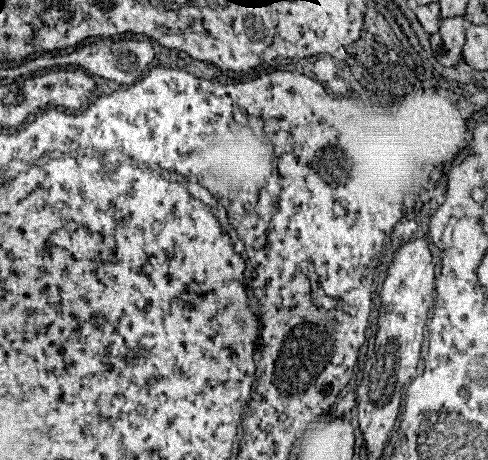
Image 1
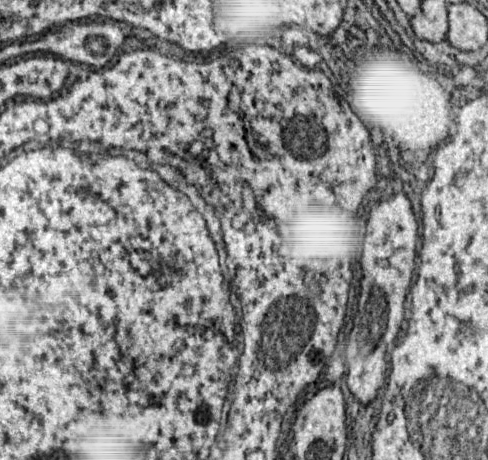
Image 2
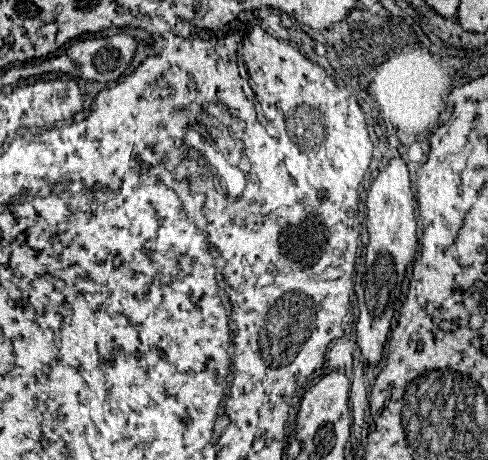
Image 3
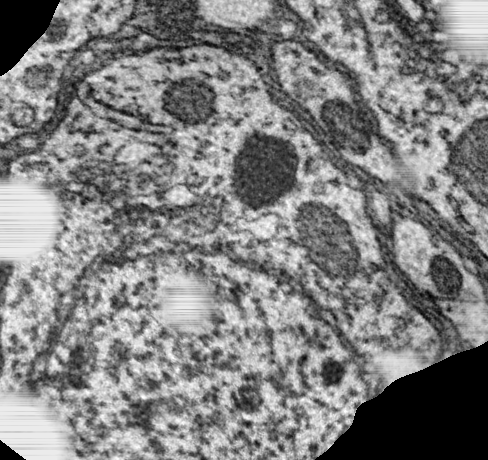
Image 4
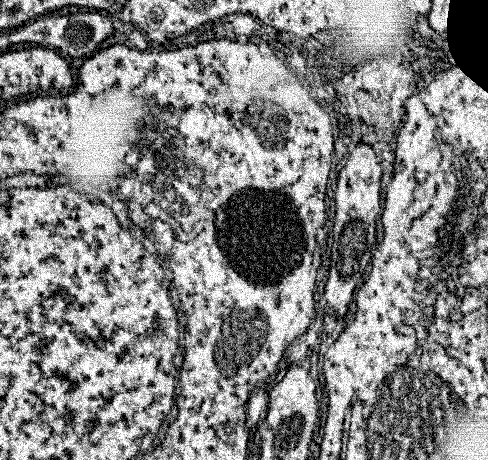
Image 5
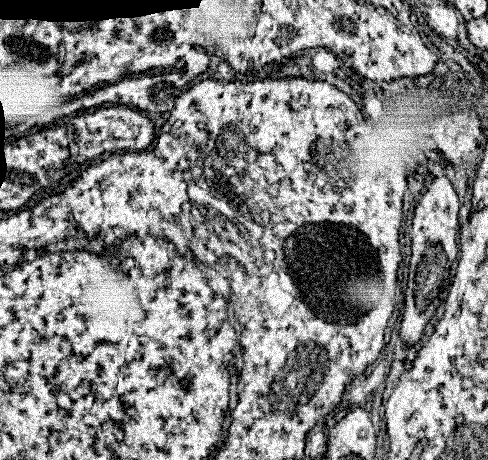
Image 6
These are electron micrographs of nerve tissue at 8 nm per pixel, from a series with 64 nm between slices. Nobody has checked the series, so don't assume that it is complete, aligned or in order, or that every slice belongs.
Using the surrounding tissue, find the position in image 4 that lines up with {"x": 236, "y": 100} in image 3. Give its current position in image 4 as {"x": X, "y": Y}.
{"x": 121, "y": 140}

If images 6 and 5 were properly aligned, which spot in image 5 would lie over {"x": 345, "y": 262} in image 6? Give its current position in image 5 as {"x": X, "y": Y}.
{"x": 273, "y": 230}

